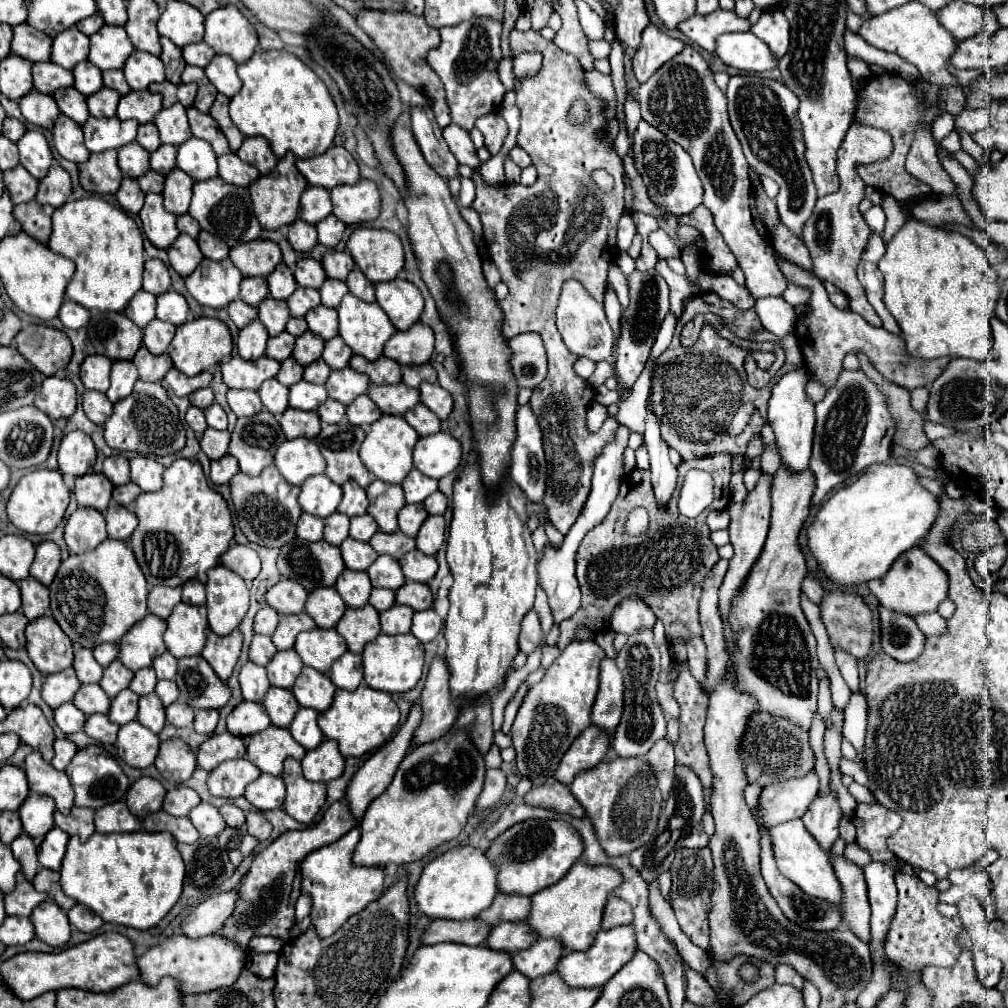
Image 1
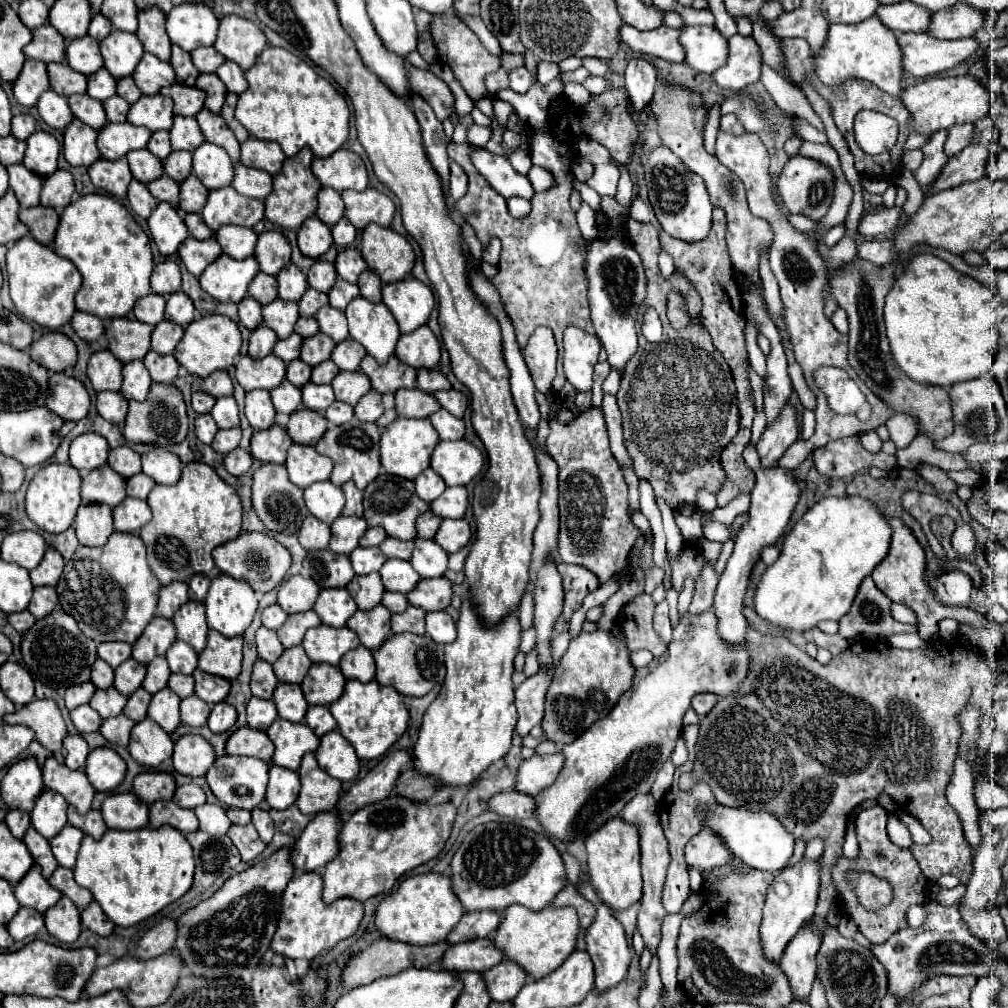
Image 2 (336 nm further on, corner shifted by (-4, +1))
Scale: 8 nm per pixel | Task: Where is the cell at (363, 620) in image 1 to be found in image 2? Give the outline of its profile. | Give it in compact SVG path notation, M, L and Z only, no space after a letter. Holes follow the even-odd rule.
M375 606L371 610L357 610L349 620L347 626L357 632L361 644L369 650L375 650L381 646L381 642L387 640L387 636L391 634L391 626L389 626L389 618L391 612L385 606Z

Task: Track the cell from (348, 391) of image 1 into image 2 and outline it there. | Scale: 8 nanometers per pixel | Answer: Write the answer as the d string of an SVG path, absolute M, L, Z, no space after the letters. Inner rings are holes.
M339 372L337 378L331 382L331 386L335 390L335 398L351 406L355 406L359 398L371 390L369 378L361 372Z

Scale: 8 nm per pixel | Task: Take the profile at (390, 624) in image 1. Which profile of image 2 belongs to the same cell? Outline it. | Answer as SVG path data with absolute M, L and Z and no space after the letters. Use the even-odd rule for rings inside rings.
M409 606L401 614L391 616L391 630L397 632L413 632L413 634L425 634L425 610Z

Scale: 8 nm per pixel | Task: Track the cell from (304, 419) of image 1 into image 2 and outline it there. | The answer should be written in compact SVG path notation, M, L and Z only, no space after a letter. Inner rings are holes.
M309 408L295 410L287 426L291 440L307 446L315 446L325 434L325 430L327 430L327 418L321 412L315 412Z

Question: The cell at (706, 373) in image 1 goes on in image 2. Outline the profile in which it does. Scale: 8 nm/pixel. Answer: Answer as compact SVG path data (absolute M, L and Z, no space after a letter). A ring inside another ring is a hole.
M631 216L625 220L625 226L629 230L629 244L641 256L645 266L645 306L657 308L663 322L663 340L659 344L649 344L639 336L639 348L625 364L621 376L617 402L623 418L625 446L633 458L635 474L641 480L651 482L655 498L663 498L671 510L679 506L695 506L699 490L717 494L721 482L725 482L719 454L739 430L737 392L729 366L701 324L701 298L695 288L694 309L686 309L691 324L681 330L671 330L667 318L667 294L679 292L687 296L693 286L679 274L673 274L669 280L661 278L657 268L659 232L651 224L641 224ZM667 484L673 486L671 492L665 488Z

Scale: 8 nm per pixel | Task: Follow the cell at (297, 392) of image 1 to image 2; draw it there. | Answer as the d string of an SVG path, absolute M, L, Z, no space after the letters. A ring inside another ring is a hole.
M307 382L301 390L303 390L303 406L309 408L309 410L325 412L333 404L333 400L335 400L333 388L329 384L319 386L319 384Z

